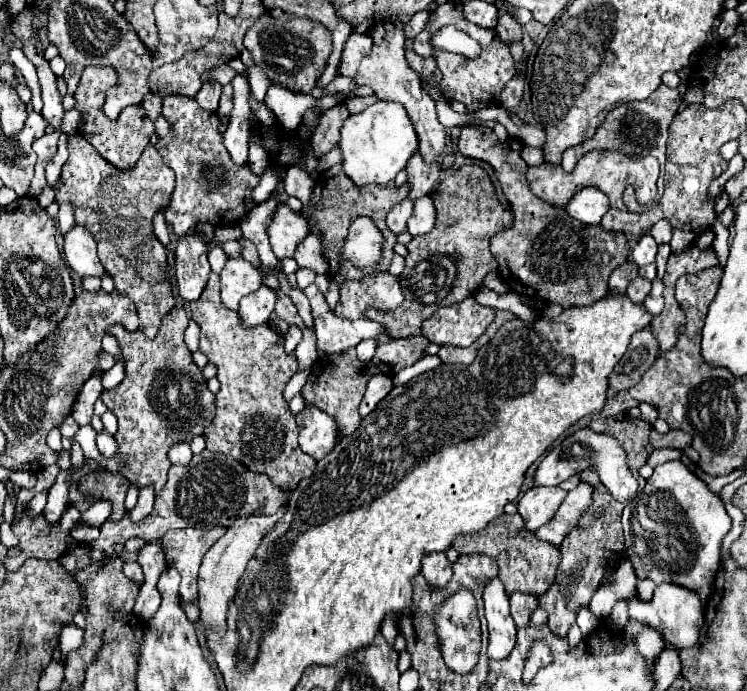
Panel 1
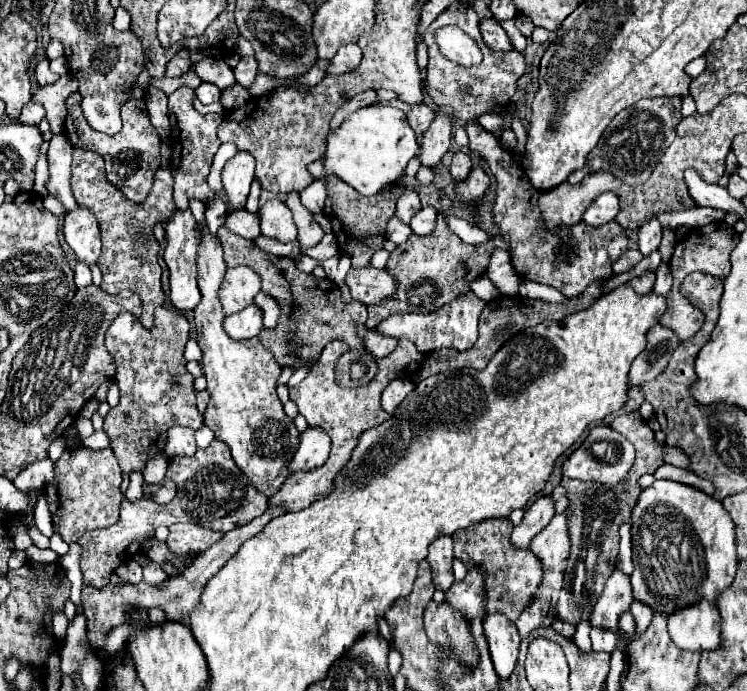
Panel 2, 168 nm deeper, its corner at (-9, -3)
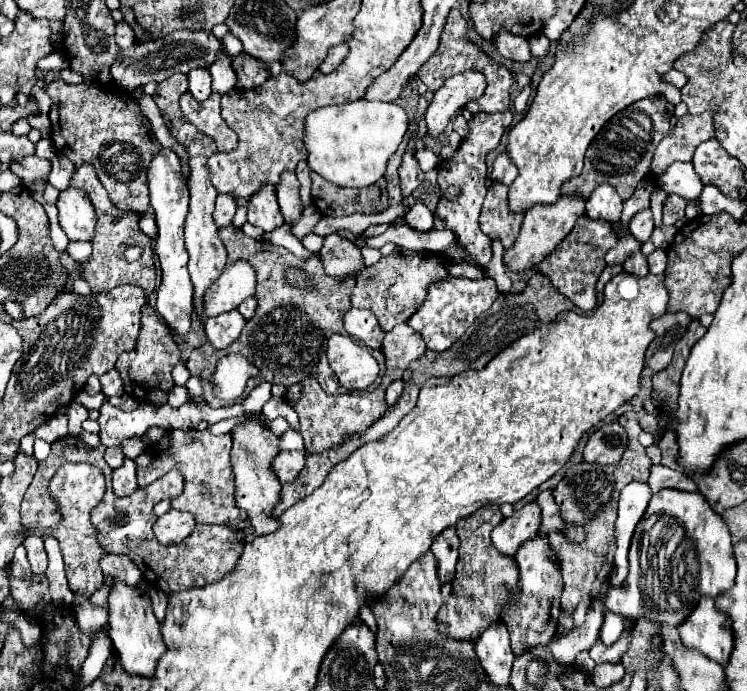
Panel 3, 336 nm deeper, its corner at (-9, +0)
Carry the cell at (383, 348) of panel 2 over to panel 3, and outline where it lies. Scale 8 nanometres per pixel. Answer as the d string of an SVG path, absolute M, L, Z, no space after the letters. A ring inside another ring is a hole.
M351 307L345 313L345 331L359 339L363 345L367 345L369 349L381 349L383 347L383 337L385 331L381 329L377 317L365 309L355 309Z

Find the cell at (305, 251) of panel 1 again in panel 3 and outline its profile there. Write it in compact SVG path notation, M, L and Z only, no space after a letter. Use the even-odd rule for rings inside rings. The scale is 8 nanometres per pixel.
M285 171L281 175L281 183L277 185L277 199L279 199L279 207L285 221L295 225L303 215L303 205L299 199L299 181L295 173Z

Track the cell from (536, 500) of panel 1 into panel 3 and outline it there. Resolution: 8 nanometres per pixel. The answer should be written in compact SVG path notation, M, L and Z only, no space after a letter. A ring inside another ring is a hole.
M533 501L523 505L511 517L503 519L493 529L491 541L501 553L515 555L521 543L525 543L539 531L539 525L541 525L541 507Z

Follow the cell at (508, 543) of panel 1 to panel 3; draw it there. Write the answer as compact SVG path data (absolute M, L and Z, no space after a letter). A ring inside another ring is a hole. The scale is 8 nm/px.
M485 505L457 521L455 529L459 535L459 561L453 581L453 593L445 599L443 607L439 609L439 621L443 621L449 629L449 635L455 639L469 639L475 641L483 629L495 625L501 617L501 609L511 605L517 599L519 585L517 585L517 563L513 557L505 557L497 553L495 545L491 543L491 531L503 519L499 505Z

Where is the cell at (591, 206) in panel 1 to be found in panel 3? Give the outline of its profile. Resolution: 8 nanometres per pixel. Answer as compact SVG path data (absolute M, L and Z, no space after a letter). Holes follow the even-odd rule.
M605 183L591 193L587 201L587 217L607 219L611 223L617 223L621 217L621 207L623 207L623 199L617 195L613 185Z

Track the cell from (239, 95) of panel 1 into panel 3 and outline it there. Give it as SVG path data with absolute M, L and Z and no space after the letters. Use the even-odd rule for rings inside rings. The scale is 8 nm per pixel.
M219 195L217 197L217 207L215 207L215 223L217 227L223 227L223 225L229 225L233 221L233 215L237 211L237 199L233 195Z

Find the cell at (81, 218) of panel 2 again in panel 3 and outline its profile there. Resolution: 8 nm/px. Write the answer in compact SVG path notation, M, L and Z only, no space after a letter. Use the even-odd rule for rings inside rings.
M65 189L57 199L59 225L71 241L91 241L95 233L95 209L79 189Z

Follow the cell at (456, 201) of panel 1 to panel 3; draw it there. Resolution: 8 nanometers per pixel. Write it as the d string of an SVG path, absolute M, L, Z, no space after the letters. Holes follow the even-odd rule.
M399 249L397 253L383 257L379 263L367 267L359 277L353 289L353 307L371 309L379 319L383 331L393 329L397 323L405 323L425 301L427 291L433 283L449 277L449 261L433 251L407 251Z

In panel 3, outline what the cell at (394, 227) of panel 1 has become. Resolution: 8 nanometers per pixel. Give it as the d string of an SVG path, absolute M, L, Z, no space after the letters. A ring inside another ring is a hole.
M413 153L403 155L403 163L399 167L399 177L401 177L401 193L403 197L409 197L423 181L423 171L419 169Z

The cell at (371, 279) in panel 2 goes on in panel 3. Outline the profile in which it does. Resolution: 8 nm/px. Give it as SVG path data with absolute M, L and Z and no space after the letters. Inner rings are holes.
M337 233L325 237L319 257L325 267L325 273L333 277L357 277L357 273L365 269L361 251Z

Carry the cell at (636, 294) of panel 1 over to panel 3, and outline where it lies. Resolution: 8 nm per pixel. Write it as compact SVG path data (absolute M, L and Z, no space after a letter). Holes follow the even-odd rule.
M639 251L639 253L635 253L635 255L631 255L627 261L625 261L625 271L627 273L631 273L631 275L635 275L635 277L645 277L647 273L649 273L649 265L647 265L647 259L643 257L643 253Z

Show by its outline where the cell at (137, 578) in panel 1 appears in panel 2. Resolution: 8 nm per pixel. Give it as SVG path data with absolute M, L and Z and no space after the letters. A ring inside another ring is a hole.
M129 558L125 562L119 564L119 568L115 570L115 574L125 580L125 582L131 582L131 584L139 584L143 580L143 570L141 570L141 564L135 560L135 558Z

